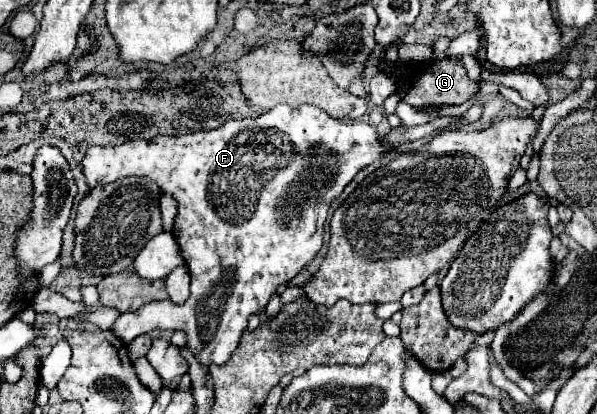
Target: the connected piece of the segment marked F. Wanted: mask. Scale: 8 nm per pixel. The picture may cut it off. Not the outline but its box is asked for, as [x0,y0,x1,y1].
[84,104,392,374]

